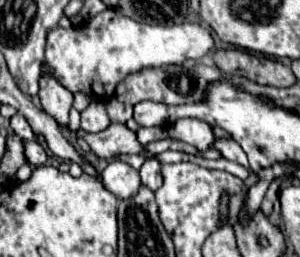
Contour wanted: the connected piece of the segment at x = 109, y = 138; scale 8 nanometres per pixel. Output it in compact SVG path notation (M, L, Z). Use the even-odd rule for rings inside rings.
M110 124L104 132L98 134L102 148L92 148L92 152L100 158L112 158L114 154L148 154L156 156L166 150L180 150L186 154L198 154L196 148L186 146L184 142L176 142L172 138L156 140L152 144L140 144L136 140L136 132L132 132L126 124Z

